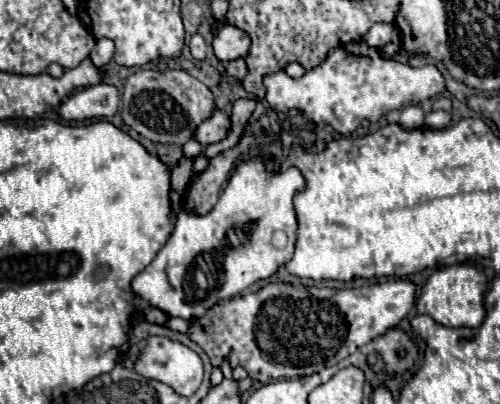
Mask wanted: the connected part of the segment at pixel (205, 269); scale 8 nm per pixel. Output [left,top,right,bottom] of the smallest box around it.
[132,159,304,321]

